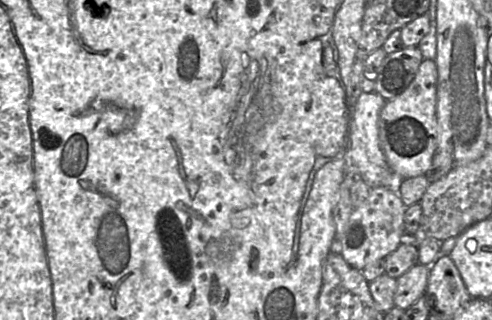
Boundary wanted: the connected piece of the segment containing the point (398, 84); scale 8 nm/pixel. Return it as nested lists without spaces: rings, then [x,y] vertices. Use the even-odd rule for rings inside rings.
[[[417,46],[387,54],[378,70],[375,92],[386,101],[400,95],[416,76],[423,59]]]

